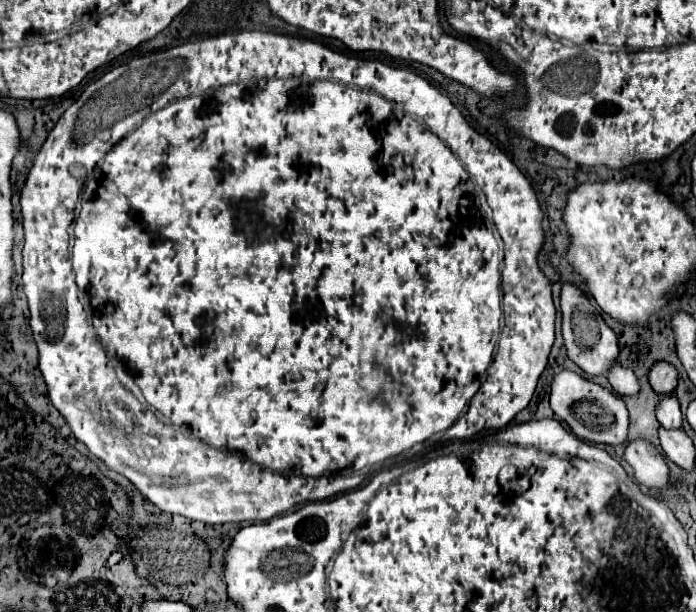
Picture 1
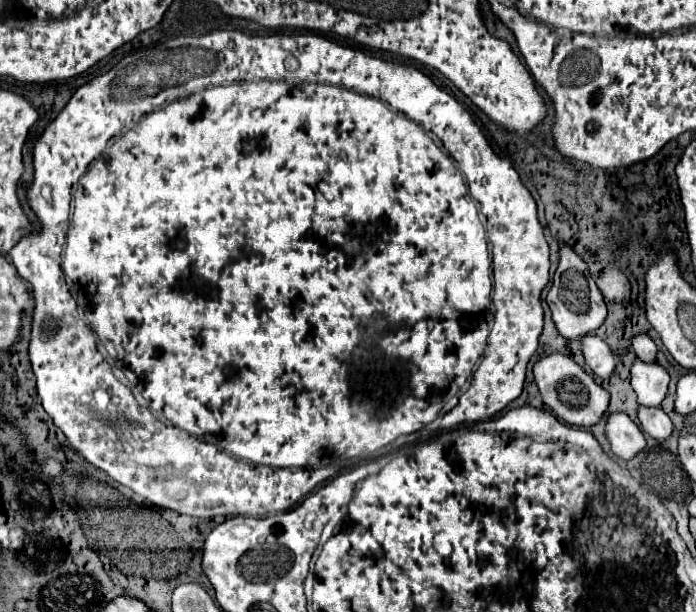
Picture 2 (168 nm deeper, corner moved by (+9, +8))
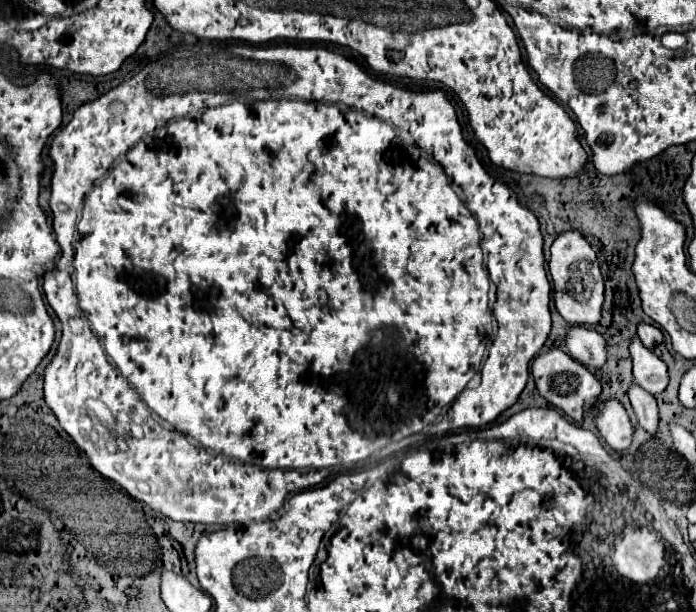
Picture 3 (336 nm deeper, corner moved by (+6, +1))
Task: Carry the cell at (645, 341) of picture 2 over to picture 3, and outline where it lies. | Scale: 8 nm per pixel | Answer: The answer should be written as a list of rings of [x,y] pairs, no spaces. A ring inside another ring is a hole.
[[[640,324],[638,326],[638,338],[642,340],[642,344],[648,350],[654,350],[654,346],[662,344],[662,332],[656,326],[648,326],[648,324]]]

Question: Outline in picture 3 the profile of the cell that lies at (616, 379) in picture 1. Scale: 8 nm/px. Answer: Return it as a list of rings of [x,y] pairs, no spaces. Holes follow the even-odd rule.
[[[570,328],[566,346],[570,356],[588,368],[602,368],[606,364],[606,340],[592,328]]]

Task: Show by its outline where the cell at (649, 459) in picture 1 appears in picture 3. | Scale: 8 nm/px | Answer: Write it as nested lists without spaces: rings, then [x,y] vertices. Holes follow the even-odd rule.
[[[608,400],[600,406],[596,414],[596,426],[604,442],[616,450],[628,450],[634,438],[634,428],[630,424],[630,418],[624,410],[624,406],[618,400]]]

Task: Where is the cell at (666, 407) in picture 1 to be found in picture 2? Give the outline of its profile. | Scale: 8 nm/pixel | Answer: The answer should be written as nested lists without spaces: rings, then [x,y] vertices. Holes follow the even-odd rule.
[[[635,359],[631,367],[631,385],[641,405],[659,407],[667,395],[669,373],[657,361],[645,363]]]

